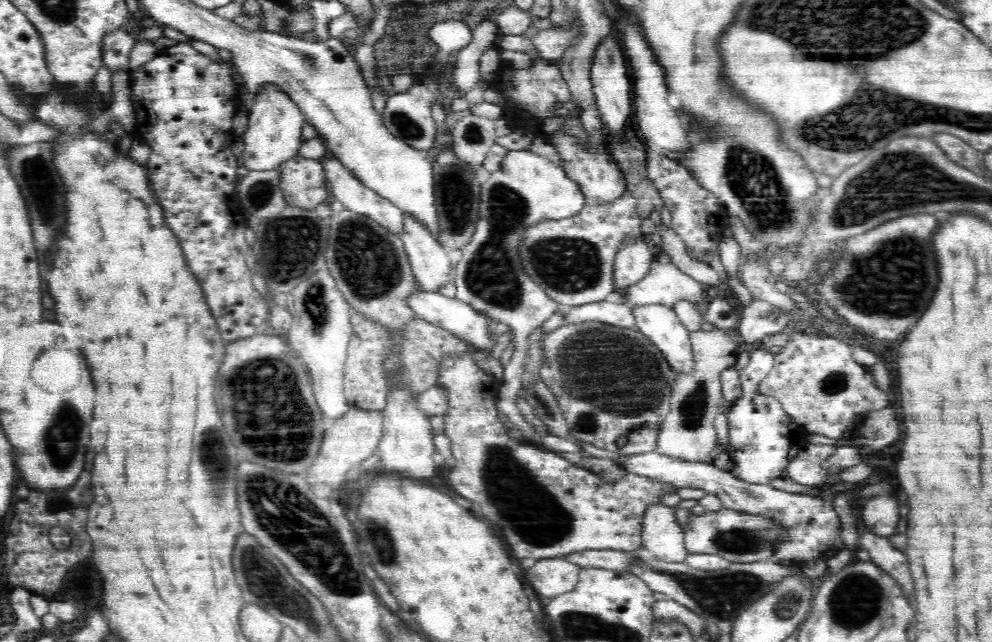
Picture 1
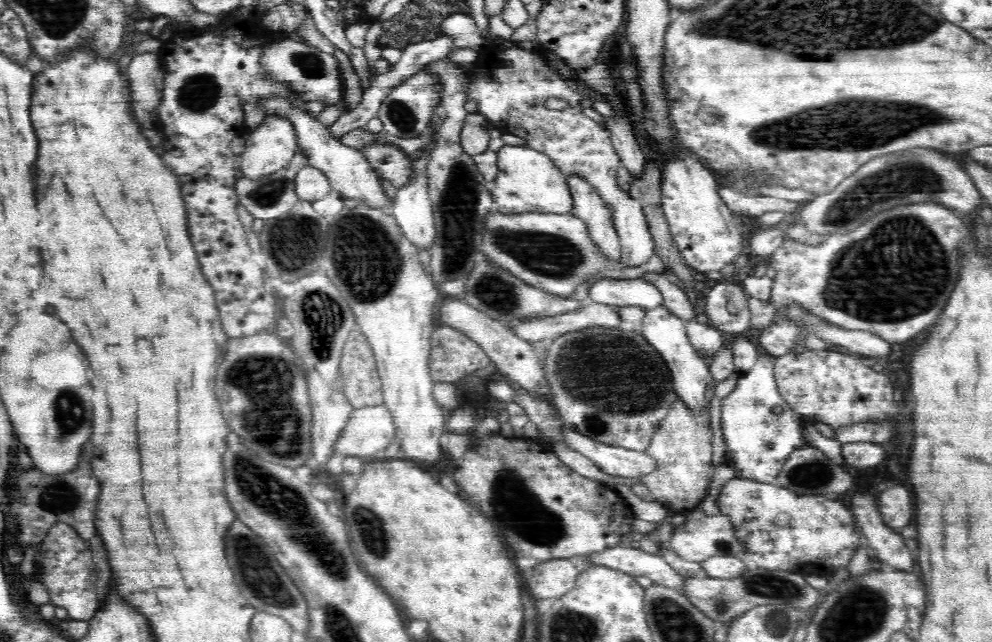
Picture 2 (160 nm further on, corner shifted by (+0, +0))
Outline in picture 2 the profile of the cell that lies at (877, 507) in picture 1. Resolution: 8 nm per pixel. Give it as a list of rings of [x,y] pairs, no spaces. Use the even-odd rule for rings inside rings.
[[[904,486],[883,490],[879,493],[877,505],[883,522],[893,532],[902,533],[902,528],[906,528],[912,522],[914,502],[910,490]]]

